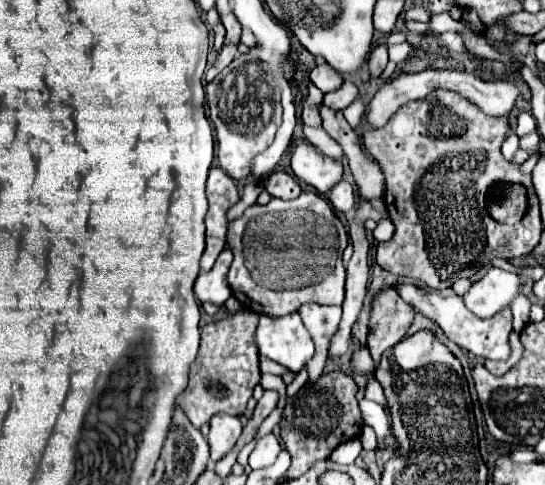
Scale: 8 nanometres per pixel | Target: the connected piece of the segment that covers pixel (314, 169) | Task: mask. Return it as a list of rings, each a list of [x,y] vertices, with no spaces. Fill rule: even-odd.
[[[302,142],[292,154],[292,172],[296,178],[320,194],[328,194],[342,180],[342,164],[320,156],[310,142]]]

